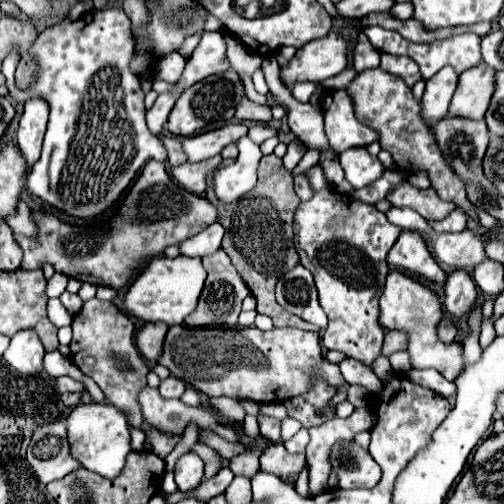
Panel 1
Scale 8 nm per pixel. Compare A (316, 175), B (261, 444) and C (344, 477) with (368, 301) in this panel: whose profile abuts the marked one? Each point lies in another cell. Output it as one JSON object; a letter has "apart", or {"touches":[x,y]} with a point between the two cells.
{"A":{"touches":[322,189]},"B":"apart","C":"apart"}

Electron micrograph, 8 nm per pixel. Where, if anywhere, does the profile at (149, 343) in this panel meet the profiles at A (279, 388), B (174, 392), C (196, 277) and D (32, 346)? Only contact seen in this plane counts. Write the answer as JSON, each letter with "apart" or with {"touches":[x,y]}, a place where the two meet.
{"A":{"touches":[162,343]},"B":"apart","C":{"touches":[157,321]},"D":"apart"}

